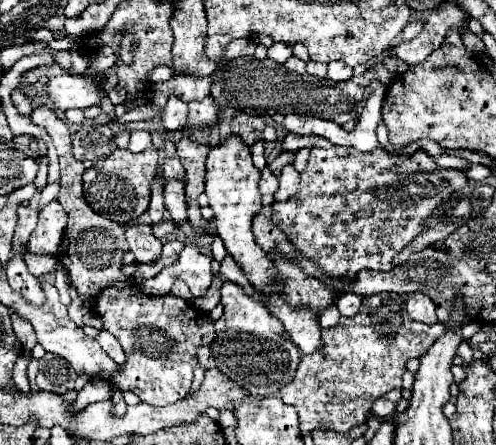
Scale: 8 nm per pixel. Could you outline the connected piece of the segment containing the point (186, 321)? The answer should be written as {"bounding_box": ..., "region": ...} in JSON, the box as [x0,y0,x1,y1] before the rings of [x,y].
{"bounding_box":[93,285,215,407],"region":[[[137,285],[103,289],[95,299],[93,311],[101,317],[103,329],[121,343],[127,357],[127,365],[118,366],[119,373],[113,377],[113,383],[157,407],[171,405],[187,395],[193,381],[197,349],[213,341],[215,321],[211,321],[209,315],[199,313],[189,301],[171,293],[149,297],[141,293]]]}

